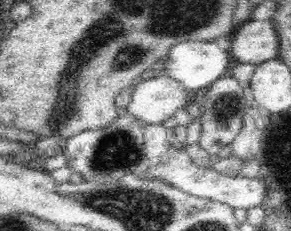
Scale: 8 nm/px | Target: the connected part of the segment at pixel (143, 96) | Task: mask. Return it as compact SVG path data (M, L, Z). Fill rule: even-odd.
M163 75L133 86L125 95L123 105L136 120L161 125L174 117L178 109L186 109L192 94L176 80Z

